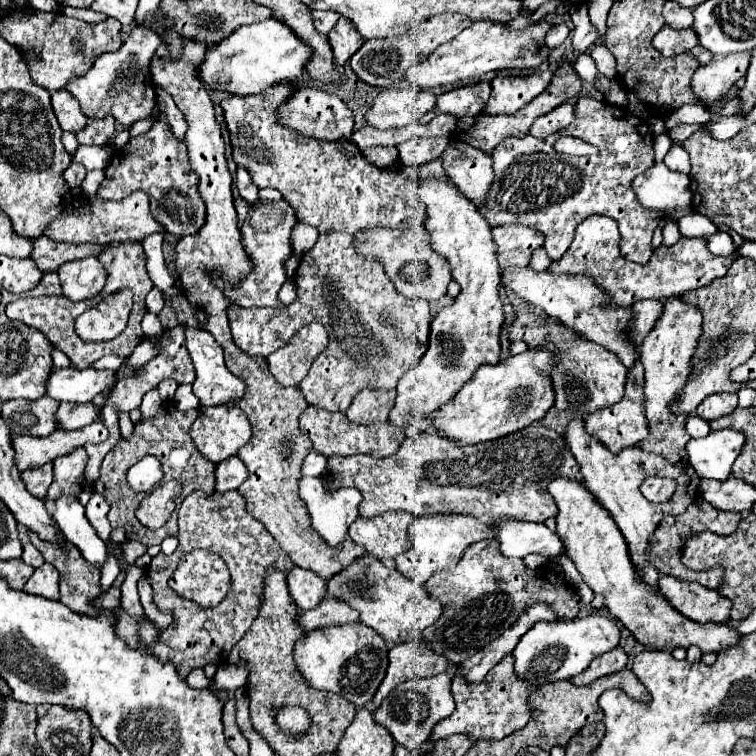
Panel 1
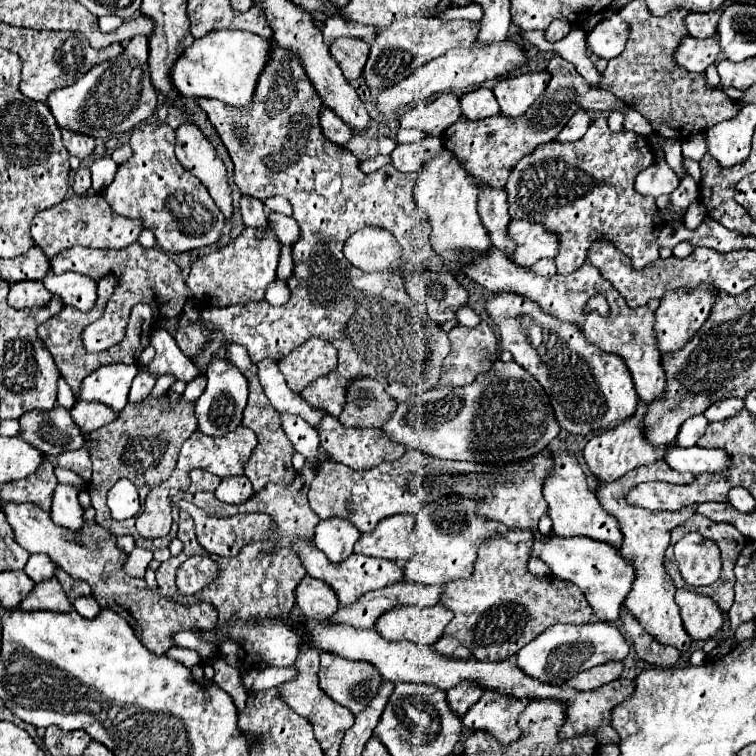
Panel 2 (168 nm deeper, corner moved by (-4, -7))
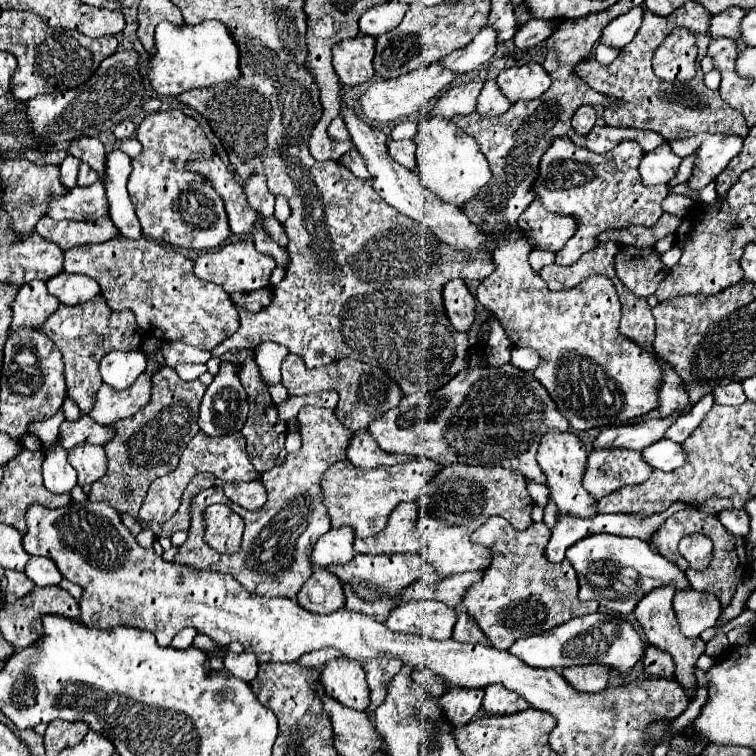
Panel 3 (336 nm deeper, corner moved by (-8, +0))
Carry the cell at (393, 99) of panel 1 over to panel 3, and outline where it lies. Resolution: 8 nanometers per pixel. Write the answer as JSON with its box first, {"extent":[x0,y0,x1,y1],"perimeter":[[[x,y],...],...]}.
{"extent":[429,80,483,120],"perimeter":[[[473,80],[473,82],[449,88],[447,92],[443,92],[437,98],[435,108],[429,114],[437,116],[437,118],[451,120],[453,116],[475,112],[475,104],[477,104],[477,96],[481,92],[481,86],[483,86],[481,80]]]}

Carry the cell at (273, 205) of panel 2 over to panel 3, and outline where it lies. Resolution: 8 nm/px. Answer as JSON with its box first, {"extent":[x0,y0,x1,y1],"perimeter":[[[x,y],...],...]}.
{"extent":[275,196,291,224],"perimeter":[[[277,196],[277,202],[275,202],[275,214],[277,214],[277,220],[283,224],[289,214],[291,214],[291,208],[289,208],[289,200],[285,196]]]}

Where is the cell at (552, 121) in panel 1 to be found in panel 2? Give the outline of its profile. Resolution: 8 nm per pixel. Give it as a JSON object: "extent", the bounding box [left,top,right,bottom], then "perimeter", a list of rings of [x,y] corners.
{"extent":[557,111,591,143],"perimeter":[[[577,111],[573,115],[573,119],[569,119],[569,123],[563,127],[563,131],[559,133],[557,141],[561,141],[561,143],[579,141],[587,133],[589,125],[591,125],[591,117],[587,115],[587,111]]]}

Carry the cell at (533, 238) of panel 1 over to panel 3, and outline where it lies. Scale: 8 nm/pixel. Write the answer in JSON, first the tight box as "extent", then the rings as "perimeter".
{"extent":[517,200,577,252],"perimeter":[[[535,200],[519,216],[517,224],[533,240],[533,246],[537,250],[549,252],[559,252],[565,242],[573,236],[573,230],[577,230],[577,222],[573,222],[573,218],[545,212],[541,202]]]}

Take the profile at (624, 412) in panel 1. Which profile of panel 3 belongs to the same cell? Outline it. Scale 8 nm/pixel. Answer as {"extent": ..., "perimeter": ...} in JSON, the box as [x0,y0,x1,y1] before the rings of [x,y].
{"extent":[583,448,653,500],"perimeter":[[[595,448],[587,460],[583,486],[595,500],[599,500],[621,486],[645,482],[651,470],[653,468],[643,460],[639,450]]]}

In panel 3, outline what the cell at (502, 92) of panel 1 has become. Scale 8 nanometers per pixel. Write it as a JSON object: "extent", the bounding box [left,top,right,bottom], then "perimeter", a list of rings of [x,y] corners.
{"extent":[497,62,551,102],"perimeter":[[[531,62],[503,70],[497,76],[497,84],[501,92],[509,98],[509,102],[519,102],[539,98],[549,88],[551,78],[541,64]]]}

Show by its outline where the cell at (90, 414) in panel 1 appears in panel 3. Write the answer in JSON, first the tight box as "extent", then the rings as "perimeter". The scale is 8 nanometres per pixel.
{"extent":[89,374,151,426],"perimeter":[[[141,374],[141,378],[137,378],[137,382],[123,392],[109,390],[109,386],[103,384],[95,396],[93,408],[89,410],[89,418],[105,426],[129,418],[149,402],[151,396],[149,388],[151,388],[151,378],[145,374]]]}

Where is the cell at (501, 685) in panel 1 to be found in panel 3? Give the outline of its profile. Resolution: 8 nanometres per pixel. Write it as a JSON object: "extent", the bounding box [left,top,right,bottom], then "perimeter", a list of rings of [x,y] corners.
{"extent":[483,684,529,714],"perimeter":[[[493,684],[485,688],[485,698],[483,698],[485,714],[515,714],[527,708],[529,704],[521,696],[505,690],[501,684]]]}

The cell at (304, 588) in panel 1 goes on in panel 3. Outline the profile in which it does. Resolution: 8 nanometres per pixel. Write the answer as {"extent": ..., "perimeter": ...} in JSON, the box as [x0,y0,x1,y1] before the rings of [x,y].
{"extent":[297,568,345,614],"perimeter":[[[315,568],[311,578],[297,594],[297,602],[315,614],[331,614],[345,604],[343,588],[335,574],[325,568]]]}

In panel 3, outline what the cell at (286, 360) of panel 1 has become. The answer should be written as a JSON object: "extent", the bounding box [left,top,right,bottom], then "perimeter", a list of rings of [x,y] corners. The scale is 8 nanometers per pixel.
{"extent":[281,354,403,432],"perimeter":[[[287,354],[283,360],[283,366],[281,366],[281,376],[283,376],[283,386],[289,390],[291,396],[321,392],[321,390],[329,390],[329,388],[337,390],[339,404],[335,408],[335,414],[343,422],[343,426],[347,426],[351,432],[365,430],[373,420],[381,418],[387,410],[395,408],[403,396],[397,382],[393,382],[393,378],[389,378],[383,370],[367,366],[367,364],[363,364],[359,360],[351,360],[351,358],[335,360],[317,370],[309,370],[305,366],[303,358],[299,358],[297,354]]]}

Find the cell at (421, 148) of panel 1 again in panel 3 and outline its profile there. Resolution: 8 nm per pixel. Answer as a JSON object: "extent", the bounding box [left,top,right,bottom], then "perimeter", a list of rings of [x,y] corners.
{"extent":[389,140,417,170],"perimeter":[[[393,140],[389,144],[389,154],[401,166],[405,166],[409,170],[417,168],[417,162],[415,162],[415,140],[399,140],[399,142]]]}

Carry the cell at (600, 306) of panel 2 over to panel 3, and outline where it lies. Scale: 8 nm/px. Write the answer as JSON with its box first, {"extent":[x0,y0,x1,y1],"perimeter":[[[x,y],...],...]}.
{"extent":[477,228,661,430],"perimeter":[[[505,228],[495,240],[493,262],[495,270],[477,288],[477,300],[501,322],[511,344],[519,348],[533,348],[539,352],[541,362],[533,376],[547,388],[559,412],[569,420],[575,430],[589,430],[619,424],[657,408],[655,388],[661,384],[661,368],[653,356],[641,350],[635,342],[621,338],[617,326],[621,319],[621,303],[613,282],[605,276],[593,276],[581,286],[567,292],[551,292],[541,276],[529,264],[531,244],[521,228]]]}

